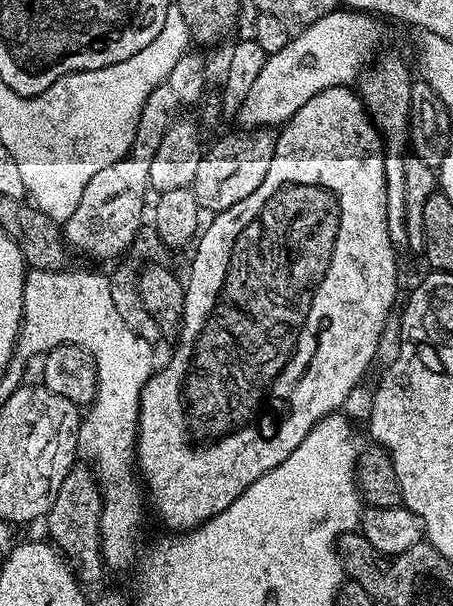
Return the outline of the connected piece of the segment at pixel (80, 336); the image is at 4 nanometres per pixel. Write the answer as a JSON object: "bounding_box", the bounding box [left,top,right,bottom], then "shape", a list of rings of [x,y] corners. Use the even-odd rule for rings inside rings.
{"bounding_box":[16,270,154,568],"shape":[[[29,270],[25,274],[24,321],[20,325],[16,346],[22,349],[32,339],[52,339],[48,341],[85,347],[94,357],[98,369],[96,400],[83,416],[76,446],[79,458],[94,468],[104,499],[100,525],[103,561],[109,568],[128,567],[136,555],[136,534],[144,519],[144,503],[146,507],[146,495],[133,464],[136,462],[140,394],[148,378],[154,374],[154,347],[138,337],[138,333],[122,321],[118,309],[114,309],[109,276],[99,275],[96,271],[68,270]]]}

